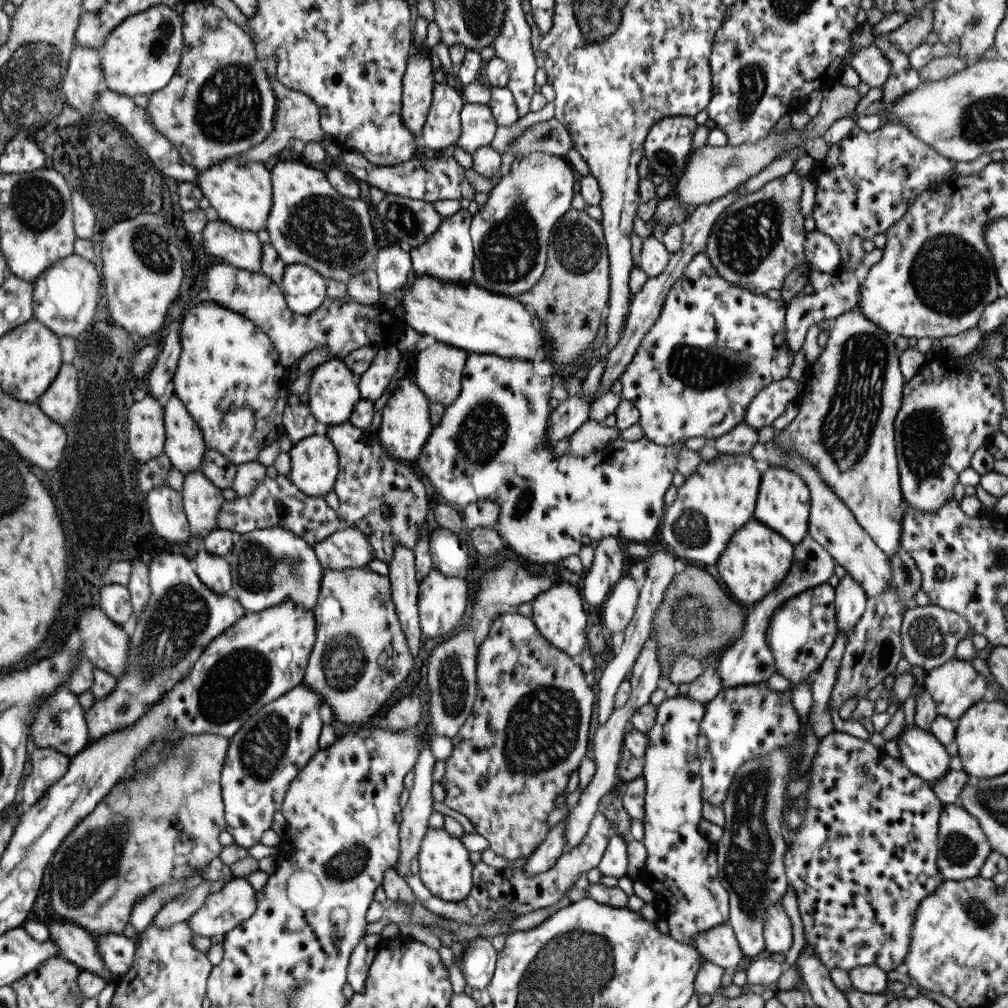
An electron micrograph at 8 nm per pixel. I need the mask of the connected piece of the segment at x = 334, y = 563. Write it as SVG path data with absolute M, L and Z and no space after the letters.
M347 527L312 546L320 567L331 570L363 567L374 559L371 546L358 528Z

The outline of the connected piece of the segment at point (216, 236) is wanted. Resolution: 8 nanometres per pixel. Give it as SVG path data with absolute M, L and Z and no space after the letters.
M218 218L205 223L199 232L199 240L205 252L219 262L241 270L259 272L262 244L254 232L233 228Z

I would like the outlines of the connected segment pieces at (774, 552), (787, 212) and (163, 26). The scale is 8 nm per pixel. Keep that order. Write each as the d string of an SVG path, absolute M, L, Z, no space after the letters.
M751 518L733 532L721 556L718 556L715 570L737 601L745 605L757 604L783 580L792 563L792 550L793 545L788 540L757 519Z
M790 171L784 176L769 180L757 191L735 199L719 213L710 227L704 252L721 278L757 295L765 295L767 290L780 290L785 275L805 263L803 242L806 231L798 205L801 193L801 177Z
M156 4L122 20L109 34L99 49L99 66L103 75L103 88L117 94L133 97L135 94L150 95L163 88L177 70L181 56L182 34L179 8Z

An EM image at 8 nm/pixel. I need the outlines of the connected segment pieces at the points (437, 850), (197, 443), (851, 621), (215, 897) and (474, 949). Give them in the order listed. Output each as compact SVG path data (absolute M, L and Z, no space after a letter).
M427 828L416 854L419 881L438 899L451 902L461 900L467 896L472 887L471 870L474 862L470 856L471 853L463 847L456 836L449 834L443 828Z
M175 395L167 398L162 413L165 435L162 452L167 455L170 466L175 467L181 474L199 470L201 459L207 450L199 427Z
M849 574L839 579L833 590L837 636L846 638L863 615L867 597Z
M232 878L219 891L207 895L186 924L194 936L221 937L253 914L254 892L244 878Z
M481 937L474 938L472 944L462 950L460 971L471 989L486 988L494 971L496 955L490 941Z

